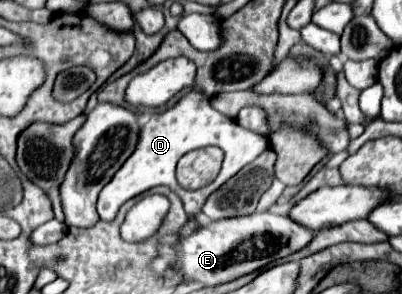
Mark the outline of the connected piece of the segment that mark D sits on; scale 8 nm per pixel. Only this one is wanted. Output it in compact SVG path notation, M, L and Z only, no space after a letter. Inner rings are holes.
M192 87L192 91L182 95L182 99L174 107L170 107L162 113L154 113L150 117L150 121L142 127L136 151L126 159L126 163L118 169L118 173L112 177L112 181L100 191L98 215L102 221L114 219L118 209L128 199L132 199L132 197L136 197L136 195L140 195L140 193L144 193L156 185L168 185L176 195L182 197L186 213L198 215L202 211L206 197L212 191L222 187L232 175L236 175L244 165L252 163L266 149L268 149L268 141L264 137L240 127L234 119L216 111L210 105L210 97L206 97L206 93L202 93L202 91L198 91L198 87ZM208 145L218 145L224 151L224 163L222 163L222 171L220 171L218 179L212 181L210 185L202 187L202 189L196 189L196 191L182 189L174 177L178 159L192 149L208 147Z

